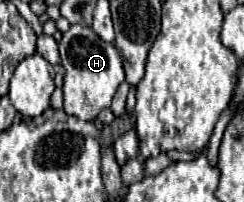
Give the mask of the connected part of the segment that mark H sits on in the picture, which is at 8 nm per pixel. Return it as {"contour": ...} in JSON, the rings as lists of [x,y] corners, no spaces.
{"contour":[[[71,24],[59,42],[59,52],[61,66],[65,68],[63,110],[69,116],[77,116],[81,120],[95,120],[103,108],[111,106],[111,98],[117,86],[125,80],[119,50],[113,44],[103,42],[89,26]]]}

